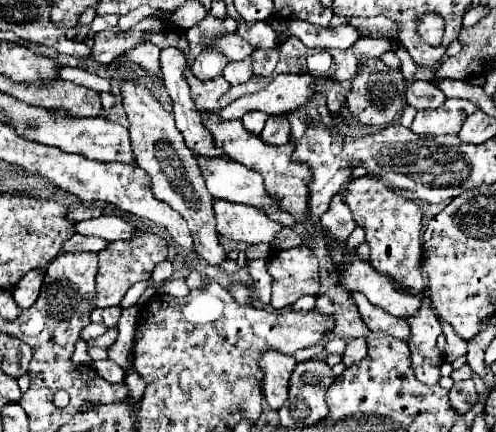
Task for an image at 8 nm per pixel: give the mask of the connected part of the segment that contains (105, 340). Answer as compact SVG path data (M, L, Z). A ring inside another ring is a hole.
M111 327L105 335L101 335L101 337L95 337L95 339L89 339L87 343L91 345L91 347L109 347L109 345L113 345L113 341L117 339L117 329L115 327Z

